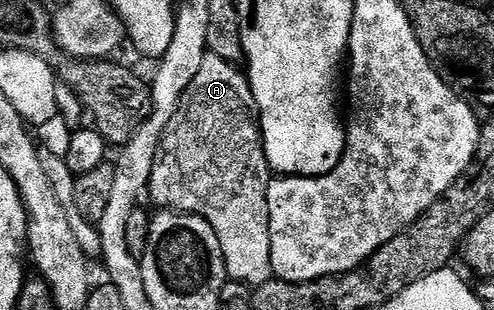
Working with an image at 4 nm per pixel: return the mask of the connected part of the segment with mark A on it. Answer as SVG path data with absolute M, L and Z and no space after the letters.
M211 54L204 57L198 74L194 74L194 82L190 82L186 94L182 94L178 114L170 118L170 126L166 126L162 134L147 195L152 196L157 209L191 212L193 216L201 216L203 220L210 222L222 246L228 280L259 286L273 279L268 217L270 169L264 153L264 140L260 136L260 125L250 107L252 91L248 78L238 69L240 68L235 63L224 61L220 57Z

